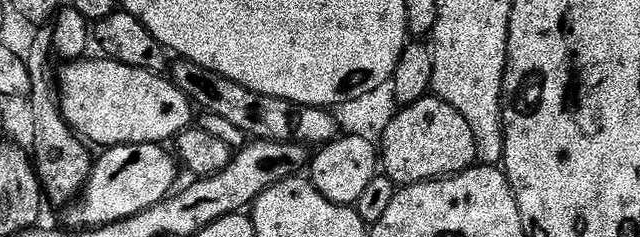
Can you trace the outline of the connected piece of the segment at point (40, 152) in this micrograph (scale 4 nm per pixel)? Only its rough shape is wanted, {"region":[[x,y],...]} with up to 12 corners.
{"region":[[52,25],[26,56],[44,195],[69,206],[95,158],[61,112]]}

